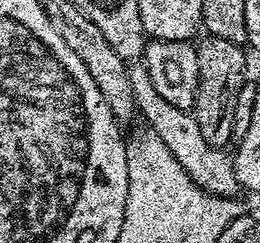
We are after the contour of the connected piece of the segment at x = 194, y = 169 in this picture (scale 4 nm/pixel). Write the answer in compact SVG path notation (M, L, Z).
M142 61L133 62L129 66L128 76L139 118L144 118L149 123L145 124L152 134L160 138L162 145L166 145L166 149L170 149L174 157L178 157L178 165L182 165L188 176L209 195L235 196L241 186L234 173L233 156L225 148L210 145L210 141L202 137L202 129L198 129L198 121L192 111L183 111L178 109L178 105L170 105L170 101L166 101L166 97L158 93L158 88L154 81L150 81L150 73Z

